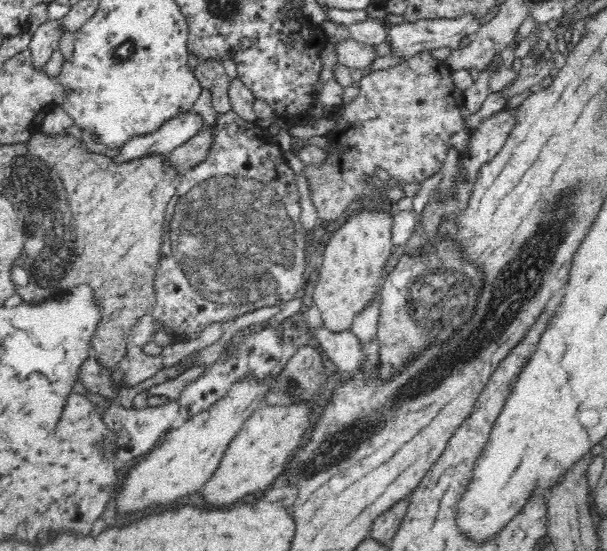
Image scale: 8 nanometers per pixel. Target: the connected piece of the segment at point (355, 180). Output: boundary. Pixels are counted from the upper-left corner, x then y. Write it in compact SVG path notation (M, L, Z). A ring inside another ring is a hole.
M421 50L406 61L387 69L371 71L363 76L356 84L358 94L329 112L328 118L334 120L335 124L324 135L328 143L328 150L323 150L325 159L321 163L303 166L310 200L317 211L317 225L322 226L323 222L331 224L339 220L357 196L359 199L369 198L387 202L387 196L381 192L394 185L384 183L378 178L375 174L378 168L395 179L395 186L400 187L409 183L421 183L440 173L449 148L453 148L449 145L449 140L454 134L462 134L465 131L464 95L454 86L451 72L450 66L445 61L433 57L431 50Z

